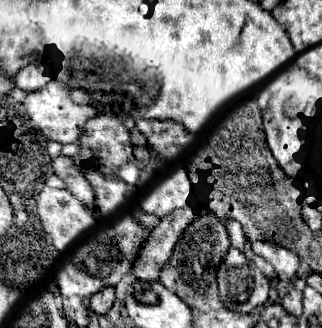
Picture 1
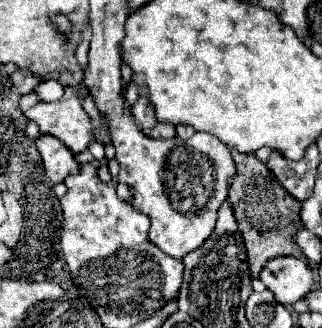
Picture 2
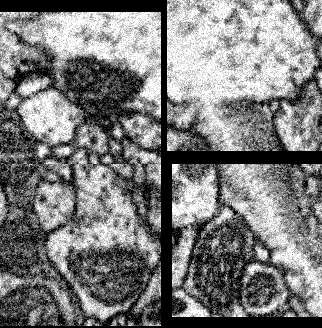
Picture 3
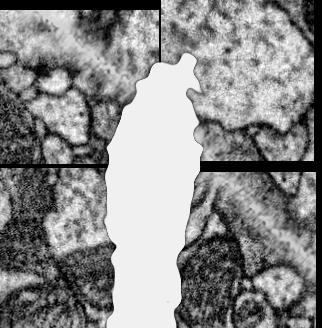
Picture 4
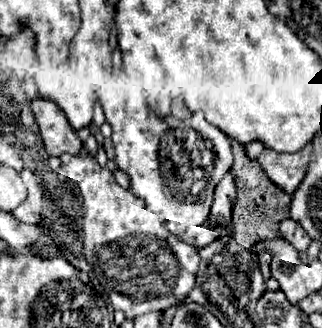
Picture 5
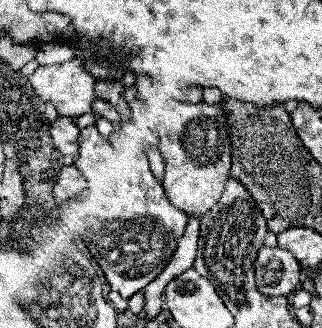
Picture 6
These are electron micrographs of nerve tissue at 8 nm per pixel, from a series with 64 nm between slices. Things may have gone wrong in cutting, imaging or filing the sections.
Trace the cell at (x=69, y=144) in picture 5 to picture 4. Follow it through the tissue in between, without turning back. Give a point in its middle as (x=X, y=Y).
(x=57, y=155)

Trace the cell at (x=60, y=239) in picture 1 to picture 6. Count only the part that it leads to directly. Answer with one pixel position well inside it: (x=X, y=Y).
(x=70, y=182)

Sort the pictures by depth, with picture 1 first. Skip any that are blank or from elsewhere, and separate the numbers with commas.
1, 3, 6, 4, 2, 5

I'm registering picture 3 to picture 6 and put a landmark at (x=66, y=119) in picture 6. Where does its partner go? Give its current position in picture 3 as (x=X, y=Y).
(x=56, y=149)

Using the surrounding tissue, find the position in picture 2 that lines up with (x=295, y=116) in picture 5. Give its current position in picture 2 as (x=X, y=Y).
(x=297, y=127)

